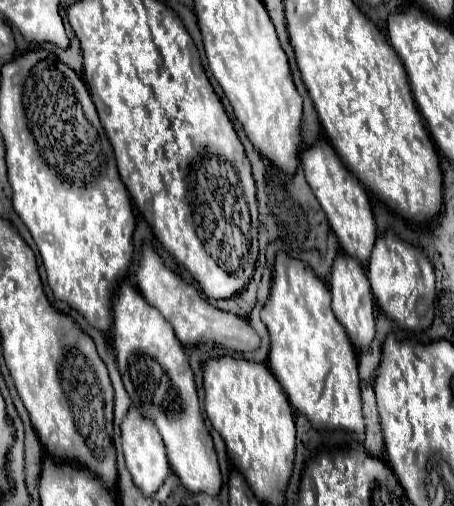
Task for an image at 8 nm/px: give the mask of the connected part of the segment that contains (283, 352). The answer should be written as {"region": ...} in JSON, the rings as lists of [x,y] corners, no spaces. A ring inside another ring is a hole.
{"region":[[[277,253],[271,295],[261,309],[271,335],[267,365],[281,383],[293,409],[303,413],[315,429],[347,429],[361,433],[365,429],[361,413],[361,391],[357,357],[343,325],[331,313],[329,289],[301,261]]]}

